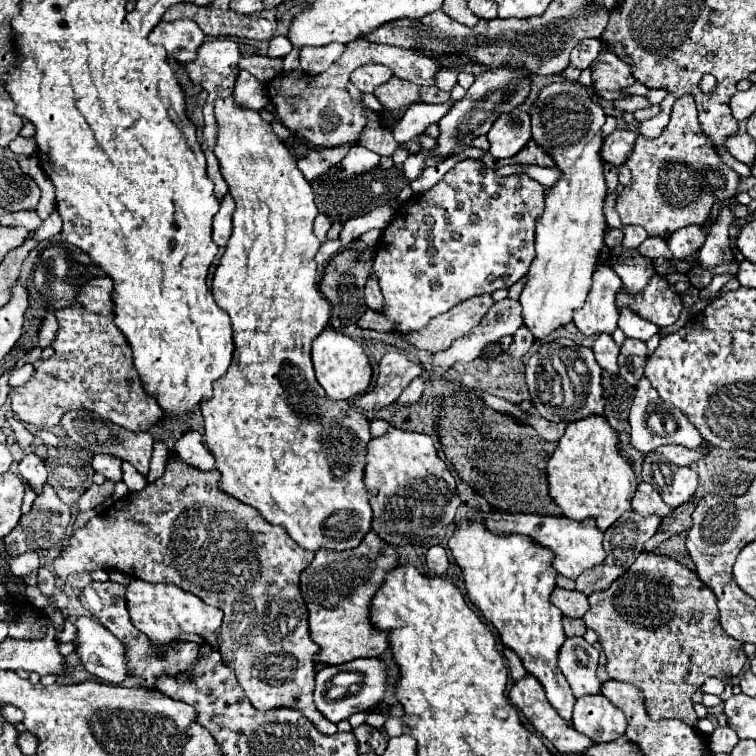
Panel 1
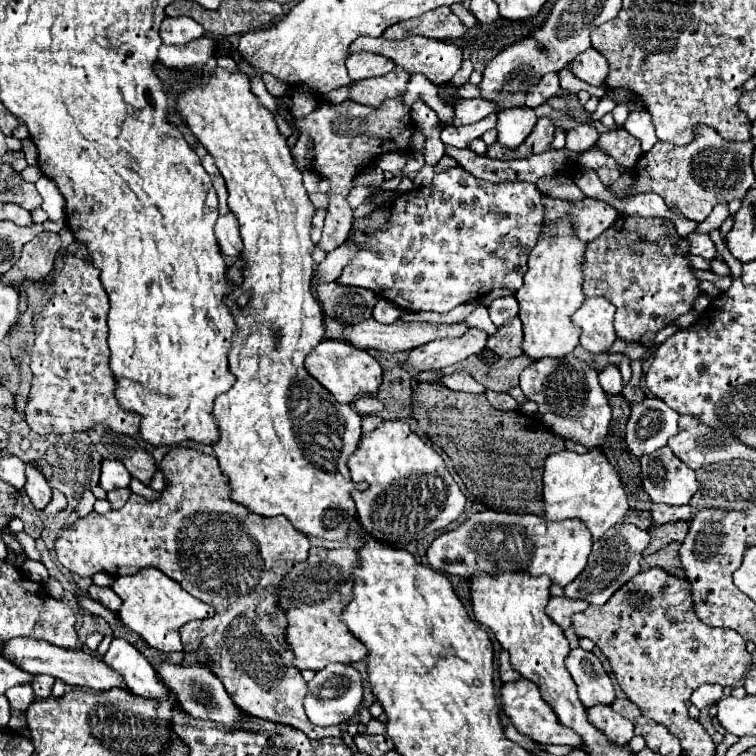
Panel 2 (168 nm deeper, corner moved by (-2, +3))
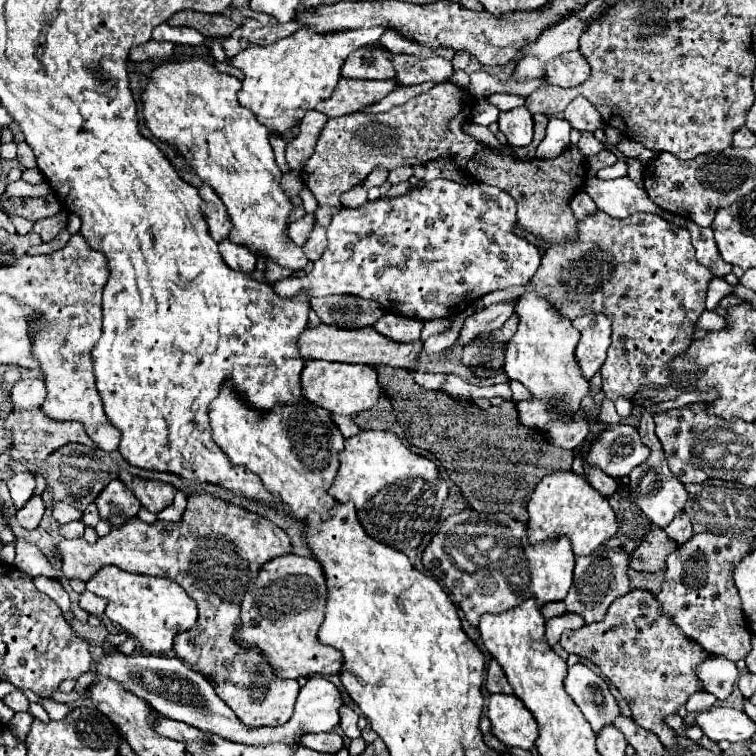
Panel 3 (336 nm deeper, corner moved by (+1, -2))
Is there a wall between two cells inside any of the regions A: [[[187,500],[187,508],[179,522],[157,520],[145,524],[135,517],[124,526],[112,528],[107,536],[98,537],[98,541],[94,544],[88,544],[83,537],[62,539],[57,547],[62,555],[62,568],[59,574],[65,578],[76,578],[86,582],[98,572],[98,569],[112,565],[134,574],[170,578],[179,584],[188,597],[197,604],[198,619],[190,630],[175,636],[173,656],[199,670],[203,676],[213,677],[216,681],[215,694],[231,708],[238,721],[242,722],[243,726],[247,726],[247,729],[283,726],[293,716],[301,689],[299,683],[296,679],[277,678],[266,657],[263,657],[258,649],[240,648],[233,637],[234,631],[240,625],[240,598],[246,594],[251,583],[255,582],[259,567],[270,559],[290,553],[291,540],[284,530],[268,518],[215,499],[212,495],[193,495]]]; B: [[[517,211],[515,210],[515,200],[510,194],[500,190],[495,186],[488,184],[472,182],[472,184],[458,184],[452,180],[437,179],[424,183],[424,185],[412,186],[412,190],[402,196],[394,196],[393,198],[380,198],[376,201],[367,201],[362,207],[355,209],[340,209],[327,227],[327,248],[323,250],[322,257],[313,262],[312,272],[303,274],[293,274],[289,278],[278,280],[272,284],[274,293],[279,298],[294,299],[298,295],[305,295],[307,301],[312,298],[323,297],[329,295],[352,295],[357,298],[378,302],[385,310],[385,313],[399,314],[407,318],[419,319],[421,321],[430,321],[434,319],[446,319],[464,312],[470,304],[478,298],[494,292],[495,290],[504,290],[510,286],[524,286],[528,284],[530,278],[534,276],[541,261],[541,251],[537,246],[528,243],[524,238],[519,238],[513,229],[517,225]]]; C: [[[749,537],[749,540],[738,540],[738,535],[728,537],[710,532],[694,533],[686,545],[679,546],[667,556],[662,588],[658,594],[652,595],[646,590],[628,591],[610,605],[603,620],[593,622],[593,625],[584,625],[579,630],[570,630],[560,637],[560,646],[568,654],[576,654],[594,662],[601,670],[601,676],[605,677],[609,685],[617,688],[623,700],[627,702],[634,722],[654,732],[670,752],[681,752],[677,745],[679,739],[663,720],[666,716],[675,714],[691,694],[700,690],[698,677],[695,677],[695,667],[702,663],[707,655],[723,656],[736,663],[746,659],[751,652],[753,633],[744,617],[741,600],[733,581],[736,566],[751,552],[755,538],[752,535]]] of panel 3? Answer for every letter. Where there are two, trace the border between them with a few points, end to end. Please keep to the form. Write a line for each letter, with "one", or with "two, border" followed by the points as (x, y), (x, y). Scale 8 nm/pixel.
A: one
B: one
C: two, border (655, 595), (661, 613), (667, 616), (684, 636), (698, 644), (707, 654)

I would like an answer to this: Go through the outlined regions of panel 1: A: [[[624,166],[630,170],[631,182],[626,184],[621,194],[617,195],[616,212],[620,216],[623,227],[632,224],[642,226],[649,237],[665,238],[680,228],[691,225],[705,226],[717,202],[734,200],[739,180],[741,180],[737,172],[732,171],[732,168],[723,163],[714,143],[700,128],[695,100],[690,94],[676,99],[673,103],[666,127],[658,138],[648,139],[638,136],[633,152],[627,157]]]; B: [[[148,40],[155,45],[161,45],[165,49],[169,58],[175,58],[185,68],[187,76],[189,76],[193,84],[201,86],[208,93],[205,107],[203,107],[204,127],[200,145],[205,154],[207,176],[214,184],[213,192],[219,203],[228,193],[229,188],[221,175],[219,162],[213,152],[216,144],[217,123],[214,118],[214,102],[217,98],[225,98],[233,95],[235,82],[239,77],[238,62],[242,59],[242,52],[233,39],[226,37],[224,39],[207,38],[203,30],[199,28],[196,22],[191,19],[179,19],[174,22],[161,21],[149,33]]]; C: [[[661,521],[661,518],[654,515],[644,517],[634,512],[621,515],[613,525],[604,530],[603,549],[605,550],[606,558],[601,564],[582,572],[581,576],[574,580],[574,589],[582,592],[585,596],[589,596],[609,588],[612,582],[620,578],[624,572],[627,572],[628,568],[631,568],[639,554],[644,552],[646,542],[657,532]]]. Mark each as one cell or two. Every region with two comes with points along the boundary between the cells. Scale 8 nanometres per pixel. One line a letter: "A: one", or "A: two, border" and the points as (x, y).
A: one
B: two, border (207, 38), (198, 47), (194, 57), (188, 62), (183, 63)
C: one

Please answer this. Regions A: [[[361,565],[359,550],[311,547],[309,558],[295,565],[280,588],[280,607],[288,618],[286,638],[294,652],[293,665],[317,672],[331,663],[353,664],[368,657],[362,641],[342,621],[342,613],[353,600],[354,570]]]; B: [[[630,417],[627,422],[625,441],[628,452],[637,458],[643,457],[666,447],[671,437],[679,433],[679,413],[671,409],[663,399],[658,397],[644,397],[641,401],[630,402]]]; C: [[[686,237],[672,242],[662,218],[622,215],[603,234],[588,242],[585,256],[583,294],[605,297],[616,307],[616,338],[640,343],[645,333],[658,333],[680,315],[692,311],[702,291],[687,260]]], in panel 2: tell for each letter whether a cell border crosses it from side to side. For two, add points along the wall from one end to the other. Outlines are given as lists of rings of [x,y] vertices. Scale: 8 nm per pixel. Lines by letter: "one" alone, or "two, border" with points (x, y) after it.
A: one
B: one
C: one

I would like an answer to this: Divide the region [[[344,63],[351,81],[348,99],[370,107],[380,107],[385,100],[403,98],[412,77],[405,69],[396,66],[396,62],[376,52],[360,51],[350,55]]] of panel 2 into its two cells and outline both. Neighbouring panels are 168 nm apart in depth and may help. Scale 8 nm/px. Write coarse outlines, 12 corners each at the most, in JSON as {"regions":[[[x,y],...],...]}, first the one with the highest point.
{"regions":[[[366,51],[344,63],[351,82],[387,75],[396,62]],[[390,73],[350,83],[348,99],[370,107],[403,98],[412,75]]]}

